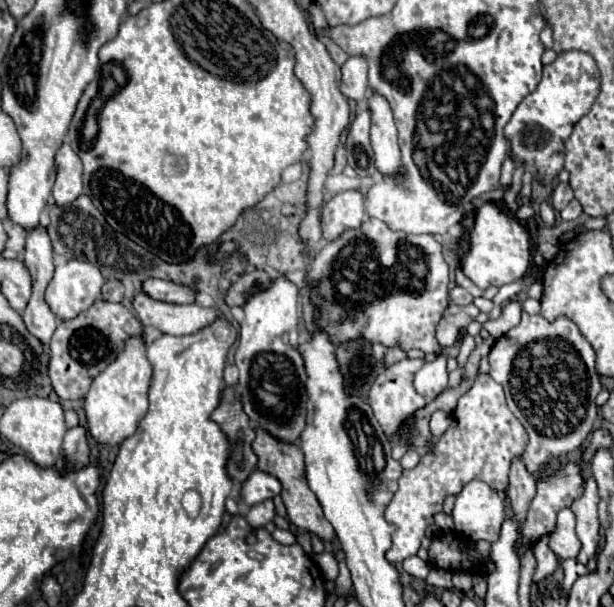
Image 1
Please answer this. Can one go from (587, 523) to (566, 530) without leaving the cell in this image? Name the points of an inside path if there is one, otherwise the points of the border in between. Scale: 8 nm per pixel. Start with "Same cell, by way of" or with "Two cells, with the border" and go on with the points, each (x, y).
Two cells, with the border (570, 507), (570, 510), (572, 510), (572, 512), (575, 514), (575, 519), (577, 522), (576, 532), (581, 542), (581, 550), (577, 558)

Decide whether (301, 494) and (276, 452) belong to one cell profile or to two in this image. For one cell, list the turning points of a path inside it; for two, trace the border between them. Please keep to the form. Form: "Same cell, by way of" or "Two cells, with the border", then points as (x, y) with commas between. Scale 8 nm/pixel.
Same cell, by way of (294, 482)

